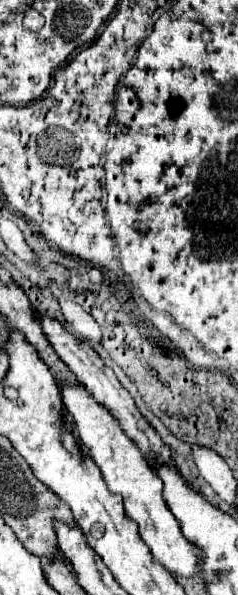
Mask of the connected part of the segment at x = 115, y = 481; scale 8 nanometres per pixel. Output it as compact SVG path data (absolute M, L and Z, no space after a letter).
M57 382L57 384L63 396L63 404L75 420L75 428L81 442L89 448L89 454L95 460L95 464L99 464L109 490L123 498L125 514L133 522L137 522L139 536L151 548L155 562L181 576L191 576L195 572L201 572L197 550L181 534L179 522L175 520L171 510L167 510L167 504L163 502L163 494L161 494L163 482L159 480L159 476L153 474L143 452L139 452L135 442L127 438L127 434L119 428L119 422L111 416L111 412L105 406L99 406L83 384L79 382Z

